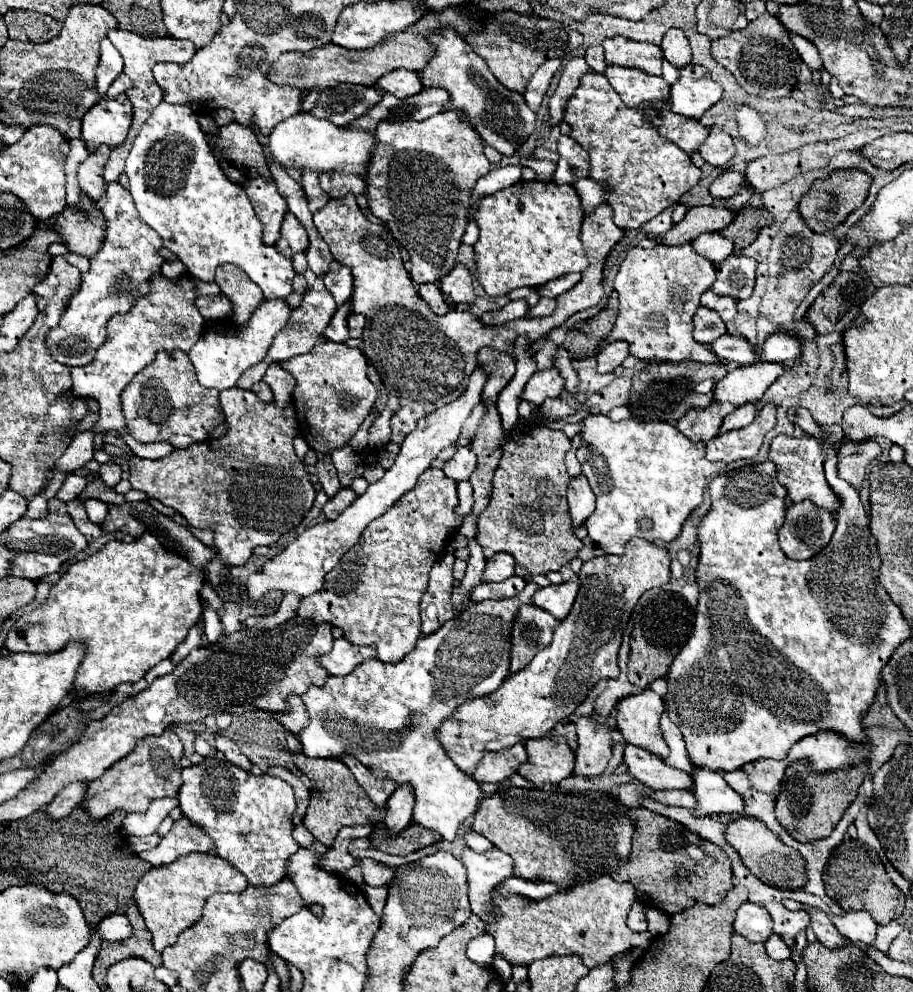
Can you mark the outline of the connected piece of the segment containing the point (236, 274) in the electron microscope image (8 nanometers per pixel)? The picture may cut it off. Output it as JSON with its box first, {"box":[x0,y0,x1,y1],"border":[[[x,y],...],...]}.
{"box":[214,264,264,324],"border":[[[222,264],[216,270],[214,282],[232,302],[232,308],[234,308],[232,320],[236,320],[236,324],[244,324],[252,316],[256,306],[264,300],[260,288],[252,284],[252,280],[232,264]]]}

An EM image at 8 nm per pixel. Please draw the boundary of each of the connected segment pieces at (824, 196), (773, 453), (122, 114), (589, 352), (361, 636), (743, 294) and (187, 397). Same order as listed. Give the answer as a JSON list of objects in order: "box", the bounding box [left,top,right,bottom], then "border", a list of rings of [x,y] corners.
[{"box":[800,168,872,232],"border":[[[842,168],[842,170],[834,170],[828,178],[824,180],[814,180],[812,188],[802,196],[800,200],[800,214],[806,220],[806,224],[814,230],[814,232],[828,232],[834,230],[838,224],[842,224],[846,220],[846,216],[850,212],[854,212],[858,206],[862,206],[862,202],[868,196],[872,184],[872,176],[864,170],[858,168]]]},{"box":[768,434,842,516],"border":[[[778,434],[768,450],[768,460],[772,460],[778,466],[778,474],[776,480],[788,490],[788,500],[792,504],[798,504],[802,500],[812,500],[818,508],[830,512],[832,516],[838,514],[842,500],[836,498],[836,494],[832,492],[830,484],[824,478],[824,456],[822,456],[822,448],[820,442],[814,436],[800,436],[800,438],[792,438],[786,434]]]},{"box":[82,94,132,148],"border":[[[126,94],[116,100],[102,98],[82,118],[82,140],[88,148],[108,144],[110,148],[122,144],[132,124],[132,102]]]},{"box":[562,292,618,358],"border":[[[612,292],[608,304],[594,318],[580,322],[566,332],[562,346],[568,350],[570,358],[594,356],[598,352],[600,340],[610,334],[616,316],[618,316],[618,294]]]},{"box":[298,468,462,662],"border":[[[428,468],[420,474],[418,484],[404,494],[386,514],[372,520],[362,532],[360,540],[340,558],[340,564],[324,578],[324,588],[312,596],[300,600],[298,616],[312,618],[316,622],[330,622],[344,632],[344,638],[352,644],[374,646],[382,662],[402,660],[420,638],[420,598],[428,586],[428,572],[438,556],[444,552],[448,540],[460,528],[462,520],[454,516],[456,482],[446,478],[442,470]]]},{"box":[710,254,754,300],"border":[[[732,254],[716,266],[716,282],[710,290],[718,296],[732,296],[734,300],[750,298],[754,288],[754,270],[754,258]]]},{"box":[122,350,224,448],"border":[[[160,350],[156,360],[134,376],[122,392],[122,412],[128,434],[132,434],[134,440],[140,440],[142,444],[168,442],[174,448],[188,448],[208,440],[210,432],[224,420],[218,392],[200,386],[188,354],[180,350]]]}]

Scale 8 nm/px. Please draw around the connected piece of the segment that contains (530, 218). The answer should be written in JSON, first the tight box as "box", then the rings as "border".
{"box":[474,182,588,296],"border":[[[516,182],[514,186],[494,192],[480,200],[478,214],[474,216],[480,228],[480,238],[474,244],[474,260],[476,260],[476,276],[484,286],[488,296],[504,296],[514,288],[522,286],[540,286],[554,278],[560,278],[570,272],[584,272],[588,268],[588,260],[578,238],[582,226],[582,210],[580,198],[572,186],[558,186],[554,182]]]}

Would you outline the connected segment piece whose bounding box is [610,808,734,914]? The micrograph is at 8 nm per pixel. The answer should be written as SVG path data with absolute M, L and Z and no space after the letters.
M630 808L628 816L636 822L632 840L632 856L610 876L618 882L632 882L638 900L646 908L660 908L676 914L698 902L718 904L724 900L732 884L732 868L728 854L716 848L676 848L676 822L646 808Z

